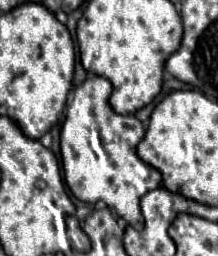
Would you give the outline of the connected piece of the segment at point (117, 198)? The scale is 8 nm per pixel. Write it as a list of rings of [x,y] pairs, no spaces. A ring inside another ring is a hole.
[[[90,77],[74,91],[74,99],[66,109],[66,119],[60,132],[60,154],[64,181],[71,194],[84,203],[104,201],[110,209],[116,211],[126,223],[130,223],[136,231],[142,231],[144,219],[140,213],[140,197],[150,189],[162,185],[160,173],[144,163],[136,155],[136,147],[144,137],[144,125],[134,115],[118,115],[112,111],[108,99],[112,93],[112,83],[104,77]]]

